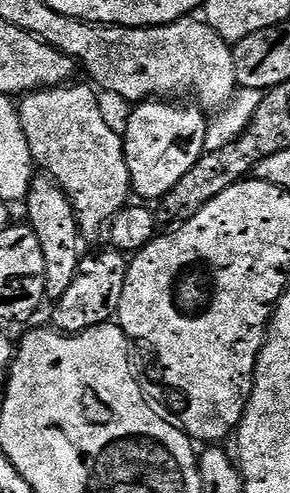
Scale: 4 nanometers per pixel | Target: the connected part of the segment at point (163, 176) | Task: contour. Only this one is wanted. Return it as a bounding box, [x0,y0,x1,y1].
[122,101,208,200]

